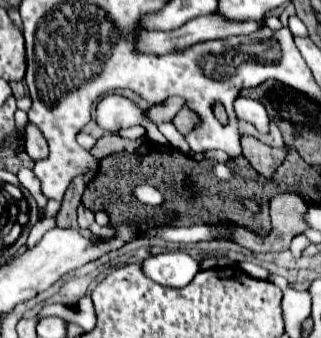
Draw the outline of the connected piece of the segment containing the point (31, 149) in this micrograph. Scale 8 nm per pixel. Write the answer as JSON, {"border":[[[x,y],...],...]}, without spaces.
{"border":[[[30,126],[30,130],[26,130],[26,154],[38,162],[38,160],[44,160],[48,156],[48,146],[46,146],[46,140],[42,138],[42,134],[38,134],[38,130],[34,130]]]}

